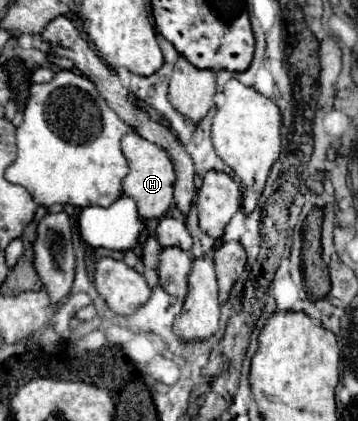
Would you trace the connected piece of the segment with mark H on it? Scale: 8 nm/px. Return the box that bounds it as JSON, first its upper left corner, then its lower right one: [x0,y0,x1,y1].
[121,133,175,219]

